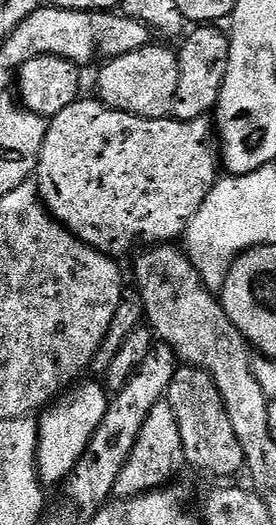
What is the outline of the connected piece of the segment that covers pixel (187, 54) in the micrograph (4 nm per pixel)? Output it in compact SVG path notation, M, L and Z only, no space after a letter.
M209 23L202 24L194 29L197 30L193 34L190 32L180 42L180 44L182 43L181 49L179 48L177 53L179 59L179 91L175 95L172 116L179 121L209 117L216 110L217 100L221 94L229 66L228 36L224 32L221 34L217 30L220 28Z

